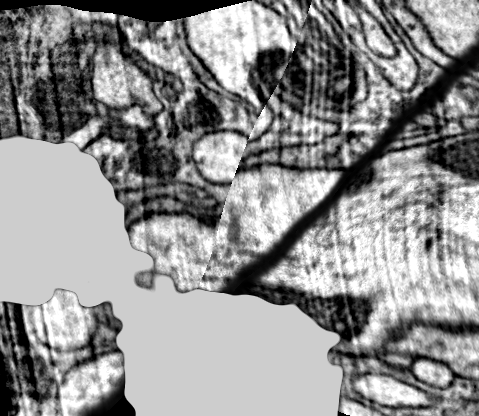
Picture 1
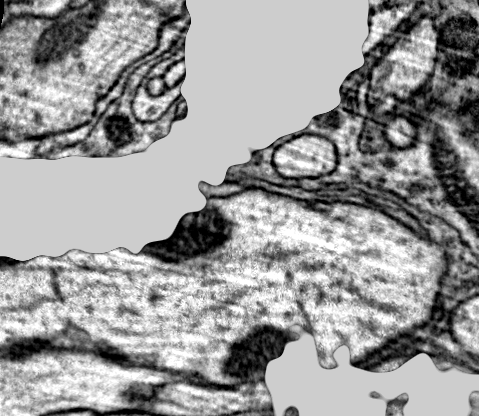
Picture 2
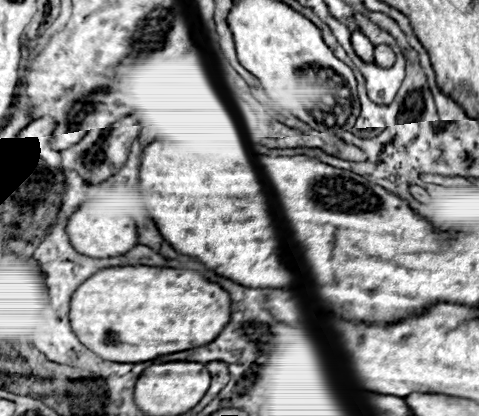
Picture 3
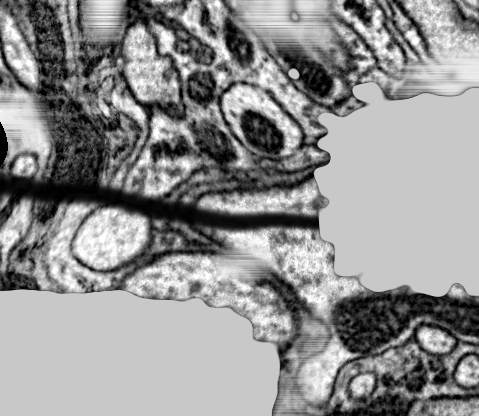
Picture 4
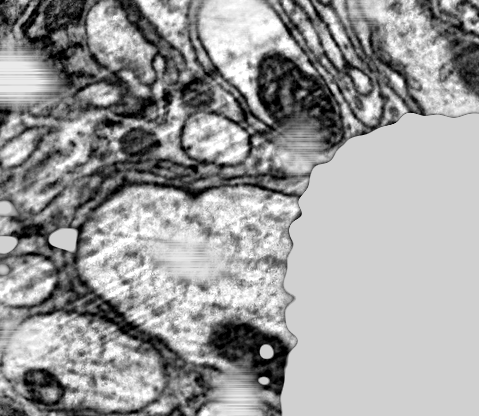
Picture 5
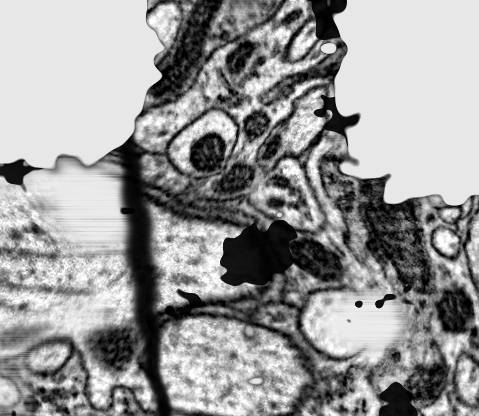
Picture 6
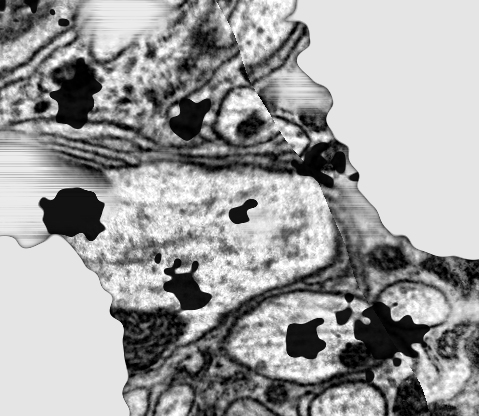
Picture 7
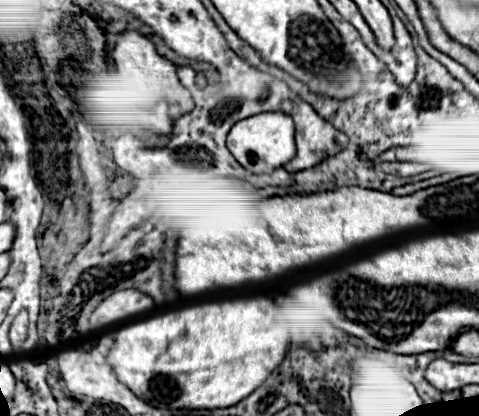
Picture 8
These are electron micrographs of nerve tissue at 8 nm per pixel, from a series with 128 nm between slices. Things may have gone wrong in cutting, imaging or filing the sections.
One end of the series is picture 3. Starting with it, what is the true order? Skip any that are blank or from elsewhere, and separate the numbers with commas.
3, 2, 5, 1, 8, 7, 4, 6

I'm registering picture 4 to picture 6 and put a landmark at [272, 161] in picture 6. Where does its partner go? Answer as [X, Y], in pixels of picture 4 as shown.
[178, 128]

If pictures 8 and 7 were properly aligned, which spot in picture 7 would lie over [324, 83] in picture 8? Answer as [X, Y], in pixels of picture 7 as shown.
[193, 70]

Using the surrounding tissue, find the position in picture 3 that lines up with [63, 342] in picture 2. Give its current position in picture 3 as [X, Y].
[456, 315]

